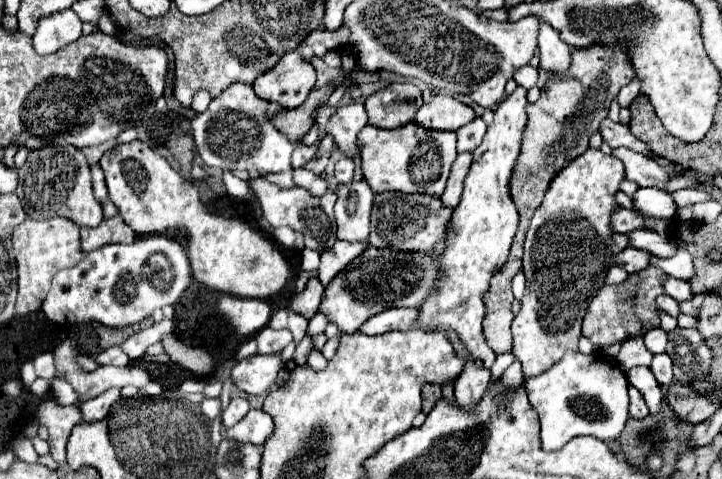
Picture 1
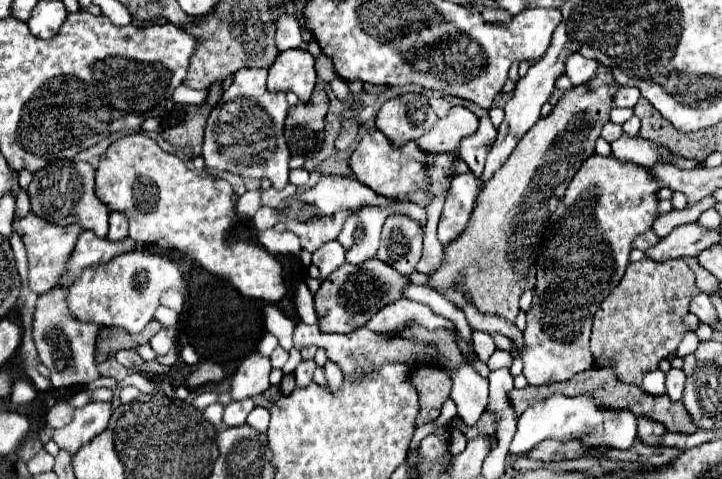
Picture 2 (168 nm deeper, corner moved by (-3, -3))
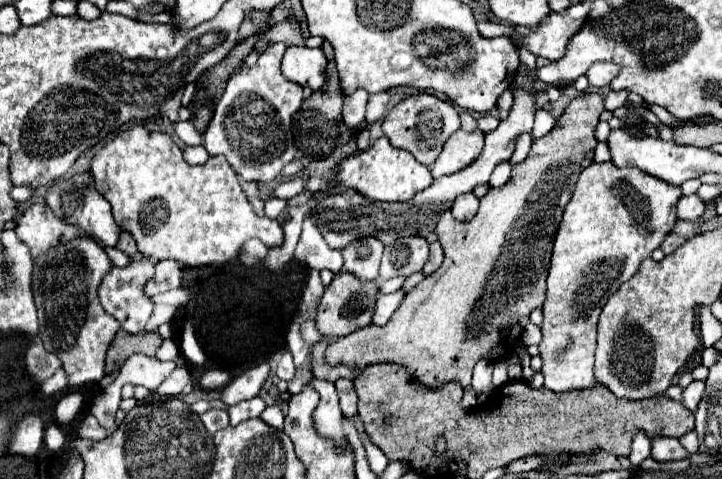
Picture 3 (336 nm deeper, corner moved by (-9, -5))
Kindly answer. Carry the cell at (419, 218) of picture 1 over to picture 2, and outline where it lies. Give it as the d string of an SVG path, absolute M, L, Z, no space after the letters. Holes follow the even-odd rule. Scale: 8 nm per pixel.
M390 215L382 229L378 259L392 263L400 273L410 275L422 255L424 229L410 215Z

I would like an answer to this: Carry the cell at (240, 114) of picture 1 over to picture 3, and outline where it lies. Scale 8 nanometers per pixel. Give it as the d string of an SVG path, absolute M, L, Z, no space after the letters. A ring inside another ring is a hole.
M270 43L254 67L242 67L234 73L204 131L204 149L210 155L224 155L246 181L272 183L296 153L292 115L300 109L304 97L302 87L288 81L280 71L284 51L284 43Z

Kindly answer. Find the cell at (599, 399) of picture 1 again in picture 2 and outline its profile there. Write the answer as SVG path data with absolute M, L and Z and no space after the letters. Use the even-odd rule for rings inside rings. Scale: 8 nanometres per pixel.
M582 393L578 397L552 395L542 401L528 405L528 409L520 415L518 431L512 439L510 453L524 453L534 449L538 443L546 439L554 439L560 443L578 441L584 447L610 445L616 449L628 449L636 437L636 415L628 409L608 409L598 405L592 393Z

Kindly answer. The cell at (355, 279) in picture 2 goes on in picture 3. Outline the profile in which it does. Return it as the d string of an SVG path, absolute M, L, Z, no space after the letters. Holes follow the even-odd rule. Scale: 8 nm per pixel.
M342 271L334 275L332 283L326 287L322 303L318 307L316 315L316 329L324 337L344 337L360 327L366 327L372 323L372 313L374 313L374 303L378 297L378 285L374 281L362 283L360 279L354 279L354 275Z

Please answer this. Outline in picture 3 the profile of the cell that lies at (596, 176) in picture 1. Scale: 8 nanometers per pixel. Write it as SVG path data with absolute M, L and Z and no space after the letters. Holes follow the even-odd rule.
M592 163L588 165L576 183L570 203L564 209L562 223L554 239L552 261L546 279L546 301L542 305L544 323L542 323L542 341L540 357L544 361L542 375L546 387L552 391L580 391L592 389L594 379L594 351L596 351L596 325L602 307L608 297L618 291L618 287L628 281L640 267L644 259L652 255L654 249L662 245L666 235L672 231L678 215L676 203L682 197L680 187L670 187L654 175L644 173L638 167L614 167L614 163Z

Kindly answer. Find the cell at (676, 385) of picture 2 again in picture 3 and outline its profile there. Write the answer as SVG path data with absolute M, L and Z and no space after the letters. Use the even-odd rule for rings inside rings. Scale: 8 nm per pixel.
M692 381L686 389L684 389L684 407L690 409L690 411L696 411L700 399L702 399L702 393L704 393L704 381Z

